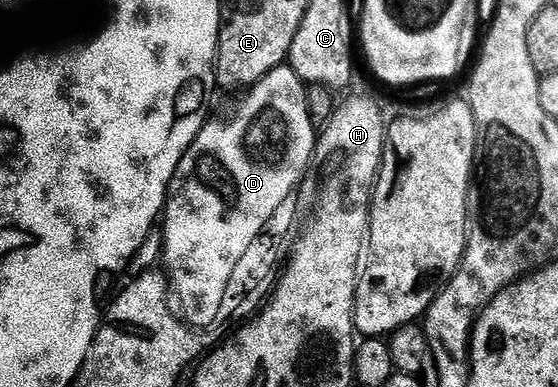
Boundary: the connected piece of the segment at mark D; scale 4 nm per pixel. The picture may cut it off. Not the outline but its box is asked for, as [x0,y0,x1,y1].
[164,66,316,320]

